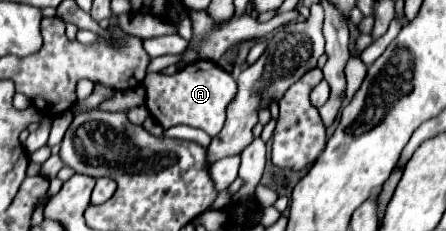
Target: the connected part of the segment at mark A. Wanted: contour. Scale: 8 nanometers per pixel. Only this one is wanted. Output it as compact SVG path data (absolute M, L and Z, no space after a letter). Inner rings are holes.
M208 60L190 62L184 68L180 68L174 76L148 74L144 78L144 88L146 88L146 108L162 128L186 124L192 128L200 128L210 136L216 136L222 130L226 120L226 106L236 94L234 78L218 64Z

